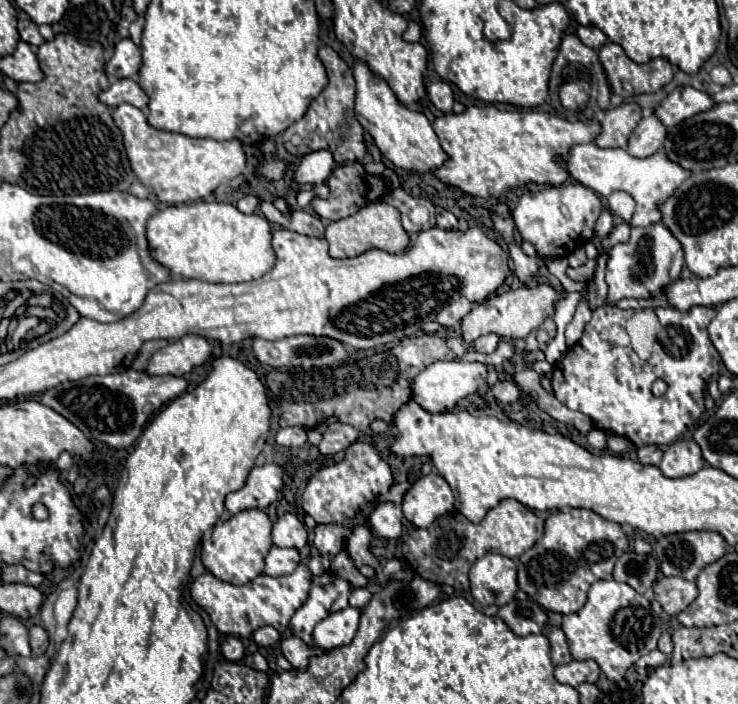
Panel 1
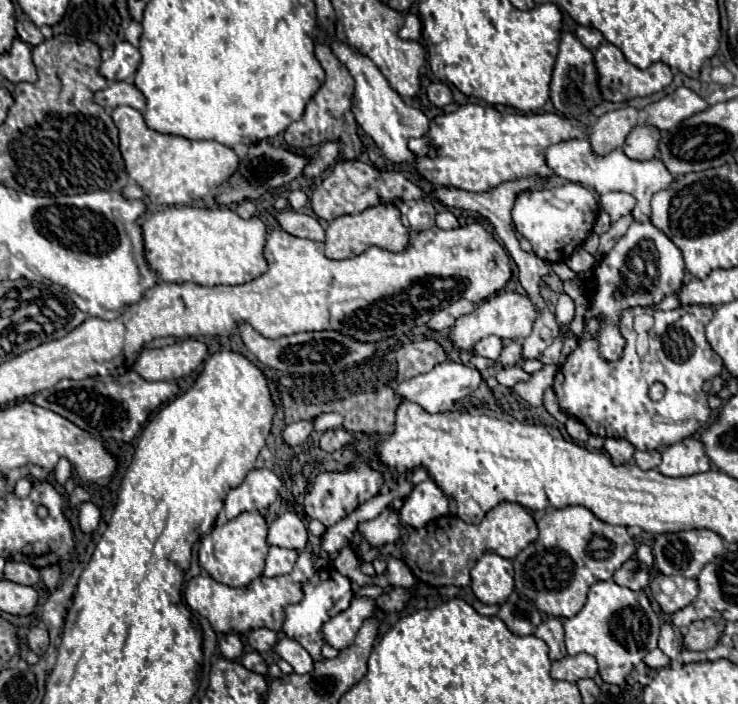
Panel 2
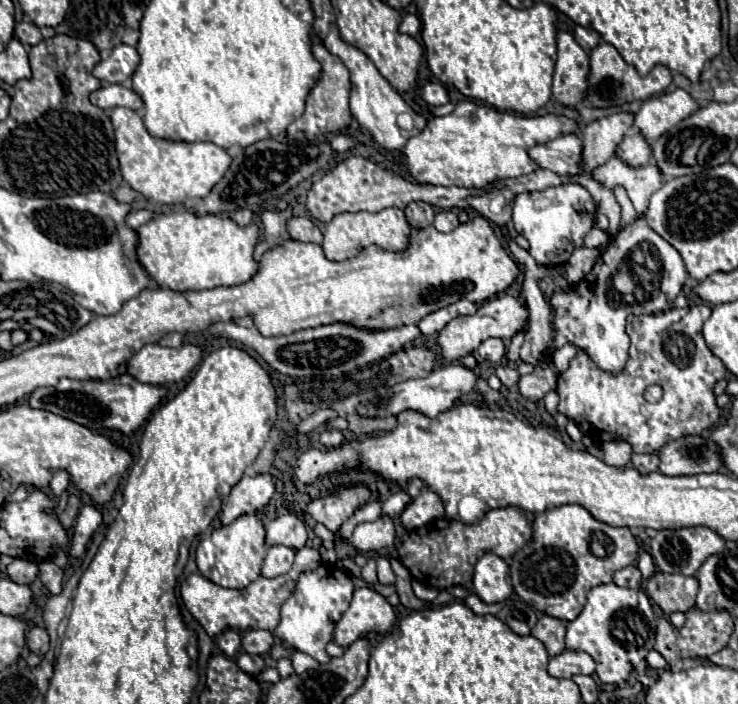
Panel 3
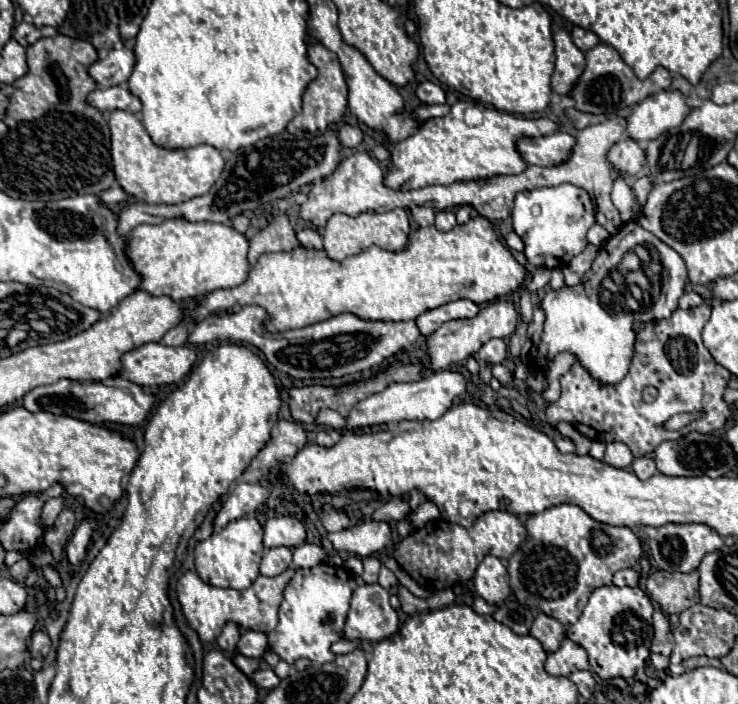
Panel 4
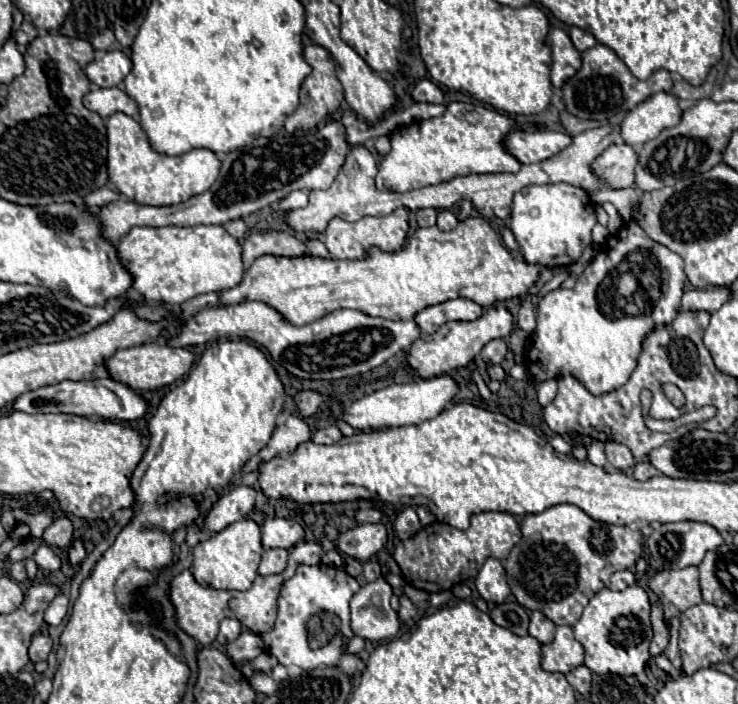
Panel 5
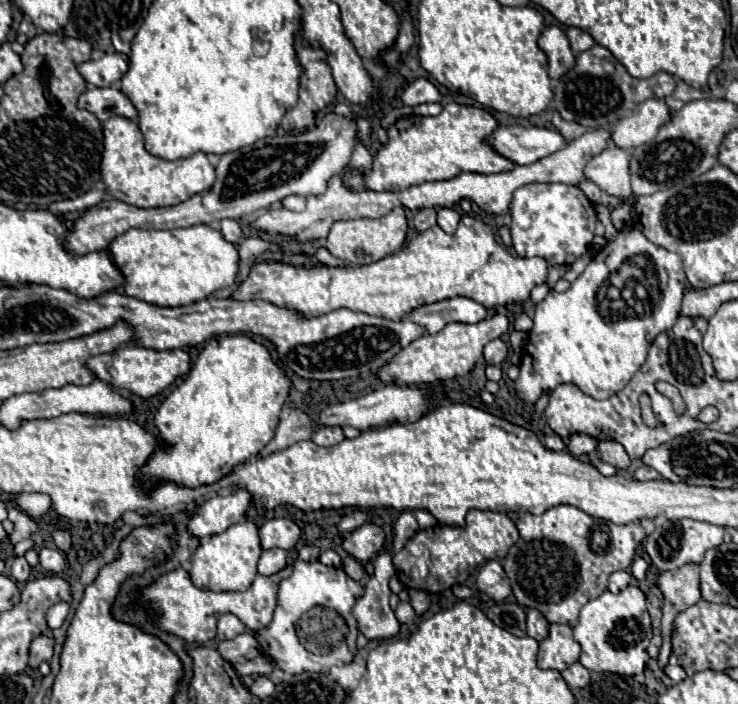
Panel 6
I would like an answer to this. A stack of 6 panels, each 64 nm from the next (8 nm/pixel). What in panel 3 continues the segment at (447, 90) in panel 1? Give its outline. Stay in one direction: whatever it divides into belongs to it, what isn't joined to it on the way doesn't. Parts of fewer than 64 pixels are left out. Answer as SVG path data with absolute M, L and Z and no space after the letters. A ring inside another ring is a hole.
M426 84L422 88L422 98L430 104L430 106L442 106L448 104L448 92L442 84Z

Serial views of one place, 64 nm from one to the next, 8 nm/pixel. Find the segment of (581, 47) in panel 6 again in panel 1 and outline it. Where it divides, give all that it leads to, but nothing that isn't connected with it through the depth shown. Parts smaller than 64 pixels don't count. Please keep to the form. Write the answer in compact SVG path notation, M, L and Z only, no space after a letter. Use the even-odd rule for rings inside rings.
M580 26L578 28L578 36L580 36L580 40L586 44L586 46L590 46L590 48L594 48L594 50L598 50L600 46L604 46L606 42L608 42L608 36L602 32L602 30L598 30L598 28L594 28L594 26Z

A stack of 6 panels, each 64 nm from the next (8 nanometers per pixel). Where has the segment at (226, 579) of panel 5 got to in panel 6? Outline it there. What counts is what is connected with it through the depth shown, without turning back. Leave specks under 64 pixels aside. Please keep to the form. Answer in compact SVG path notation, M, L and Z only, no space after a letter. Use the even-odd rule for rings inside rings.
M238 522L232 524L226 532L210 536L200 542L196 552L192 554L192 570L190 578L194 586L204 590L248 590L252 580L256 578L256 564L262 554L258 528L254 522Z

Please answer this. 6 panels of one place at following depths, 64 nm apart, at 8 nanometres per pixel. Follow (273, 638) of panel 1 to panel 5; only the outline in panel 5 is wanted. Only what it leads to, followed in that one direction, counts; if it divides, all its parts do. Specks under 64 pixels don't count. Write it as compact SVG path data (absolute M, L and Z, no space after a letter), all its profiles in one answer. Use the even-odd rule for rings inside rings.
M244 630L232 644L226 646L226 652L234 662L240 662L240 660L248 662L248 660L254 660L260 652L264 652L264 642L260 640L260 634Z

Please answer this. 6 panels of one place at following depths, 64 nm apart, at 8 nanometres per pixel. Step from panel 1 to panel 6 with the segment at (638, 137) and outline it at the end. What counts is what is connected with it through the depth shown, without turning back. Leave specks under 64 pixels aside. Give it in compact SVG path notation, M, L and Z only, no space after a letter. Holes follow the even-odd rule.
M610 144L604 152L586 164L586 178L598 184L608 194L626 200L630 190L630 154L624 148Z

